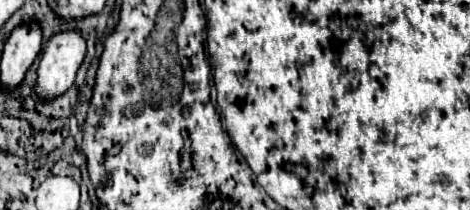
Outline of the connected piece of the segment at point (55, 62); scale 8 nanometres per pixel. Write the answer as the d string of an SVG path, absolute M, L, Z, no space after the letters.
M77 29L55 33L43 49L37 69L37 95L53 99L63 95L75 81L75 75L87 55L87 45Z

